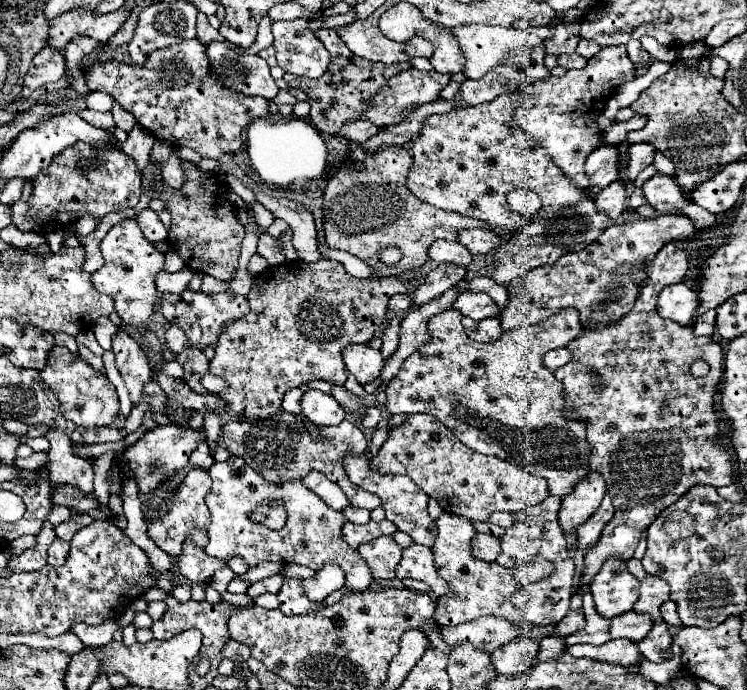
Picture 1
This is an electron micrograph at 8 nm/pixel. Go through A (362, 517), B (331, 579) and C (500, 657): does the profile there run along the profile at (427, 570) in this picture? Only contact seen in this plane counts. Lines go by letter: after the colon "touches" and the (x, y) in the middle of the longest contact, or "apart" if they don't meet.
A: apart
B: apart
C: apart

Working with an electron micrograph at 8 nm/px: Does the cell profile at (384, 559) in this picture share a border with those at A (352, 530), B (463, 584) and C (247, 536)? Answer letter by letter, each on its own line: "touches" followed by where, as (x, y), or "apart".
A: touches (372, 539)
B: apart
C: touches (366, 563)

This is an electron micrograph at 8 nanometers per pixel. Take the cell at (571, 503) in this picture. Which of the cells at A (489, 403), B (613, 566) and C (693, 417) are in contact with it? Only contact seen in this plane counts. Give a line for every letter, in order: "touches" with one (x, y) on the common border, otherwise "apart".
A: touches (576, 485)
B: apart
C: touches (602, 478)

